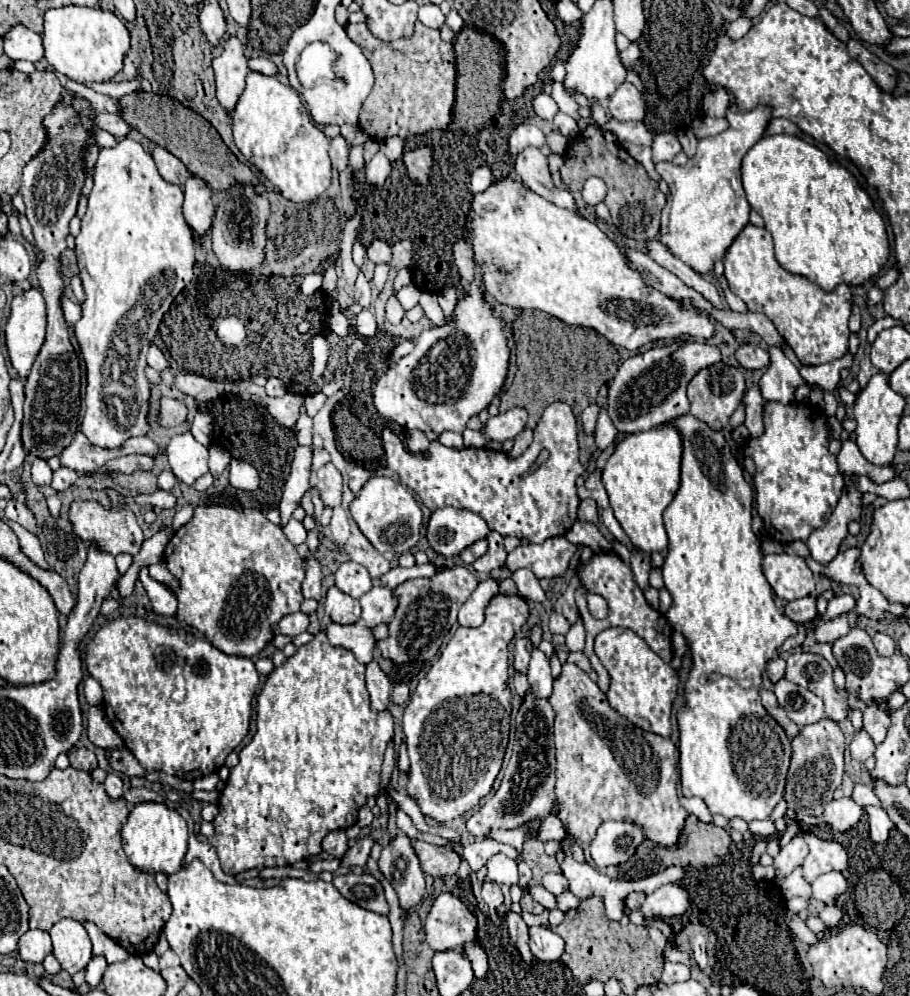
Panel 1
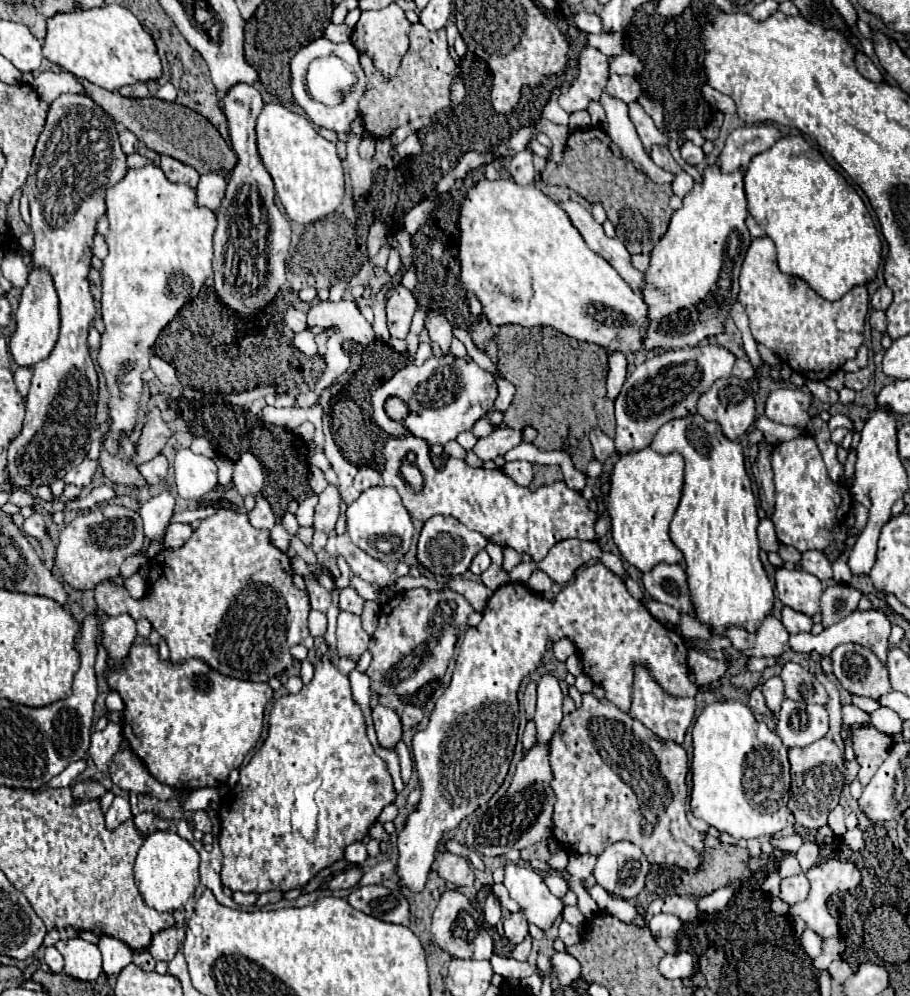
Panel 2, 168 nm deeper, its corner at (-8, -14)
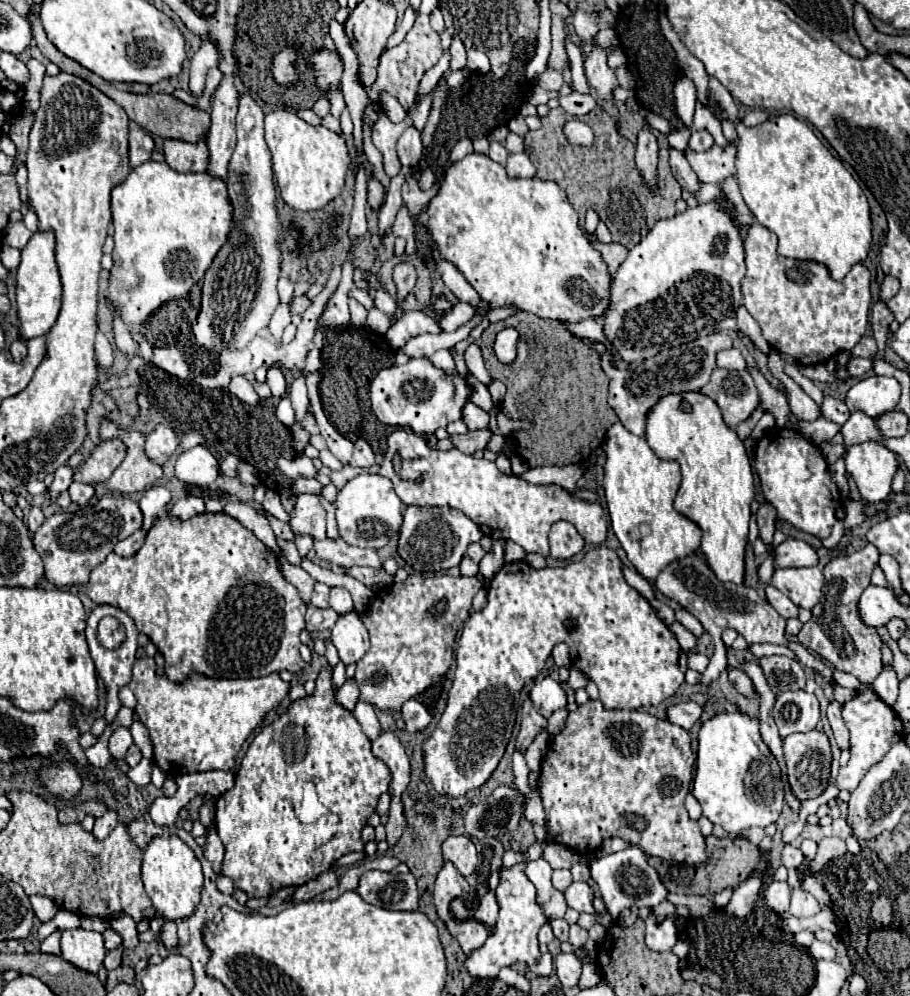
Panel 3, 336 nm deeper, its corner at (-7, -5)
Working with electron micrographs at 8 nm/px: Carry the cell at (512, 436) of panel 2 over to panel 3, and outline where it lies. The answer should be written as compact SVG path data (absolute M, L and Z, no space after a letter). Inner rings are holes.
M475 430L475 432L467 432L467 434L455 434L455 436L449 436L449 438L459 452L473 454L477 450L485 450L489 436L491 436L489 430Z

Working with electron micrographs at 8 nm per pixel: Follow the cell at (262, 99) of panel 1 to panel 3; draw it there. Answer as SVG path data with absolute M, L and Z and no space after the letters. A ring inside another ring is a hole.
M277 108L265 116L265 140L273 156L273 174L285 204L295 210L317 210L341 194L349 170L349 152L339 134L323 126L313 128L293 110Z

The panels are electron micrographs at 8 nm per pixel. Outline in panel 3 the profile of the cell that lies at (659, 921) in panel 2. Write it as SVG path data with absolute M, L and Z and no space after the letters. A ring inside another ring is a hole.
M649 914L645 922L645 944L655 952L671 950L677 942L677 928L671 916L659 920L655 914Z

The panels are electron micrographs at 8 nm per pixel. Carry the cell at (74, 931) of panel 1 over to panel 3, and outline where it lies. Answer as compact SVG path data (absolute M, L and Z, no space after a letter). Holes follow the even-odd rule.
M75 928L75 930L65 930L63 938L61 938L61 956L91 974L97 974L97 970L103 964L105 958L105 938L99 932L93 930L83 930L83 928Z

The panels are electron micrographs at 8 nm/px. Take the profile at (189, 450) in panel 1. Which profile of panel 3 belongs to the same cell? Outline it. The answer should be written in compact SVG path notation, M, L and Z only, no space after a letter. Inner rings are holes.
M195 446L177 456L175 476L185 484L209 486L219 476L219 462L205 446Z

